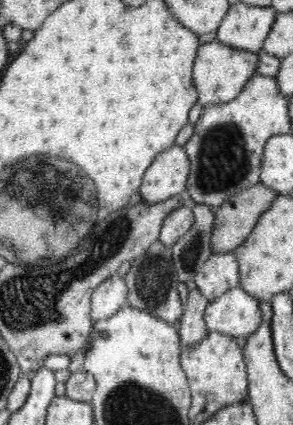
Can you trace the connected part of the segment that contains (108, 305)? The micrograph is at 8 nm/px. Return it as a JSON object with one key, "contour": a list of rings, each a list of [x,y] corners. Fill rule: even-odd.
{"contour":[[[118,273],[102,281],[92,293],[91,319],[95,322],[107,319],[127,306],[127,292],[126,281]]]}

